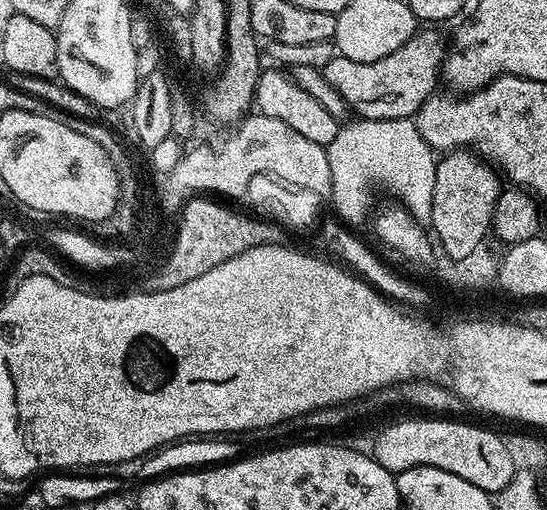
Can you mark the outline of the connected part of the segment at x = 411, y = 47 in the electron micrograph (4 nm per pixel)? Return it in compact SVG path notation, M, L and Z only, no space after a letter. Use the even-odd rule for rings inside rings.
M427 26L416 31L393 54L385 54L377 62L353 62L353 58L335 54L327 65L322 65L325 78L333 89L341 94L348 109L356 117L365 120L389 120L414 117L420 106L436 91L435 83L440 83L441 69L445 63L443 36Z

